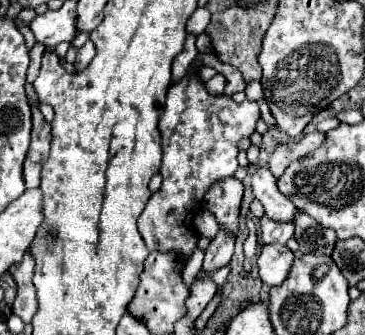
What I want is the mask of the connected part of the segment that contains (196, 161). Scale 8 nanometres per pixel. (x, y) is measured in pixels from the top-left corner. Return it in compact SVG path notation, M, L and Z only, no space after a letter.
M194 60L188 76L172 84L166 94L164 112L158 120L158 130L162 136L162 186L154 192L138 218L138 232L142 234L146 248L150 252L174 250L182 264L196 250L198 234L192 228L192 214L202 208L204 194L208 188L232 176L238 168L238 142L250 138L256 130L256 120L260 118L258 104L244 100L236 104L230 96L212 96L206 92L204 82L198 78L198 68L202 64Z

